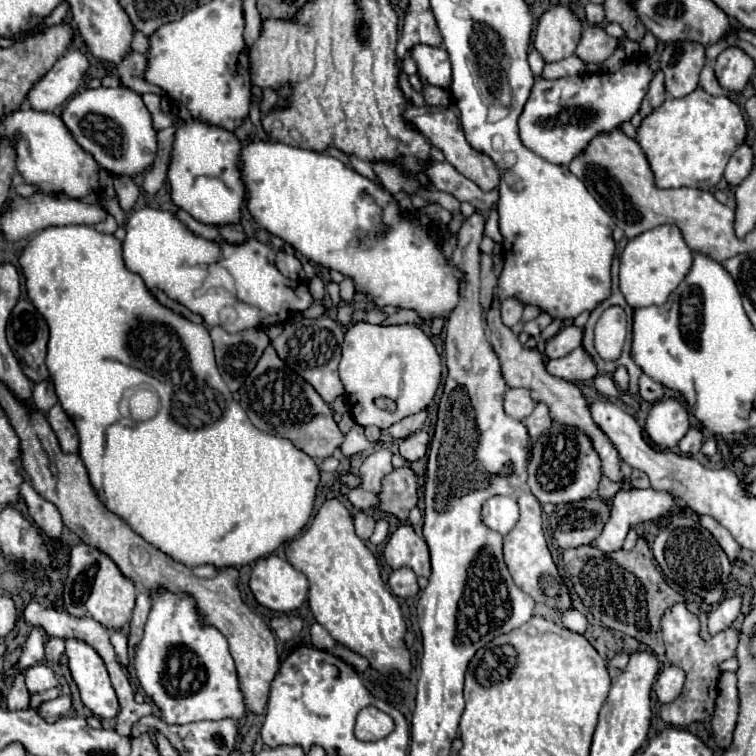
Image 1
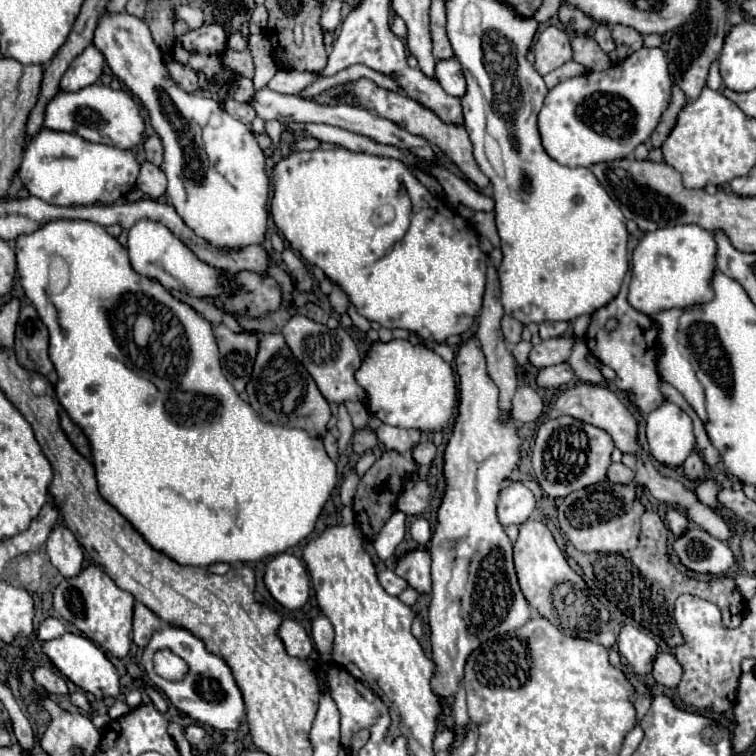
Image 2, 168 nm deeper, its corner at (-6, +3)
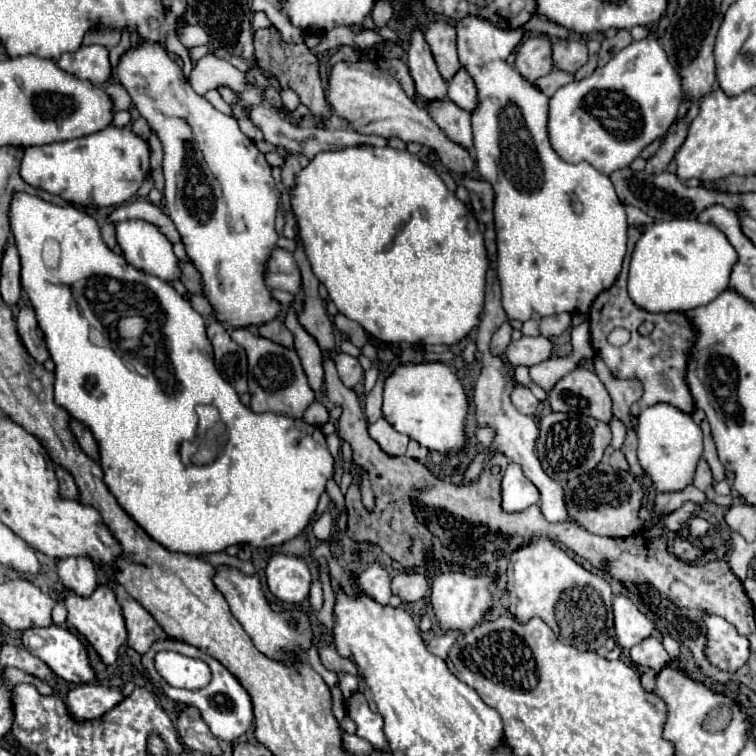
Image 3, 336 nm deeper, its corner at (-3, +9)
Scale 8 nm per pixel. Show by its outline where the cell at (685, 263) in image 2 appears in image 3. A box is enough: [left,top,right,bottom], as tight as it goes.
[629,219,737,313]

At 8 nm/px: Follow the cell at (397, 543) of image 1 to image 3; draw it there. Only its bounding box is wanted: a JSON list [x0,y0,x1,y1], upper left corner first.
[391,573,429,603]

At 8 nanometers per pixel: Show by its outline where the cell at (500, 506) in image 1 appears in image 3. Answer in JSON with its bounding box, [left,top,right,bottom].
[503,461,541,511]

